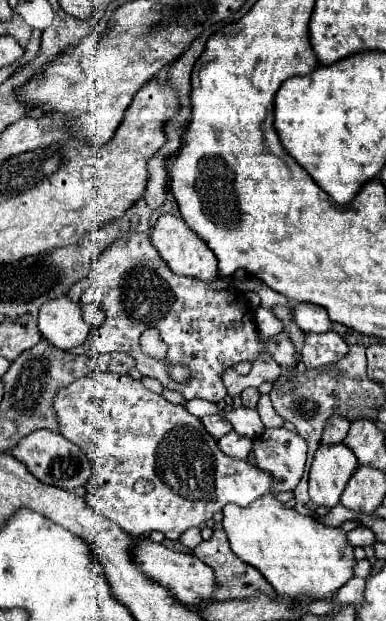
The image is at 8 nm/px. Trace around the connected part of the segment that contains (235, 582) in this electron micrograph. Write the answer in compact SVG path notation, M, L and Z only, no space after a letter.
M214 529L212 537L208 541L202 541L198 547L192 549L192 555L198 555L208 567L212 567L214 577L216 577L216 585L218 585L216 593L212 595L216 601L252 597L254 593L266 593L270 597L276 597L276 591L272 591L272 587L268 587L268 581L260 575L260 571L256 571L256 567L244 563L240 557L234 555L234 551L230 549L228 537L224 535L224 529Z

